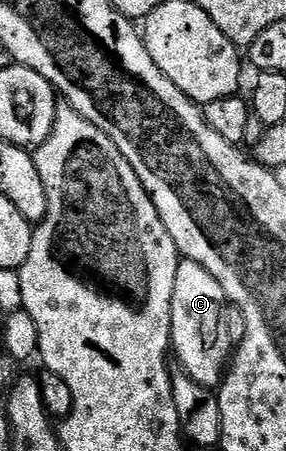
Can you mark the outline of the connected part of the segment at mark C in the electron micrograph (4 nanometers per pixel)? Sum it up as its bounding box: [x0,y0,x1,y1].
[172,259,232,389]

